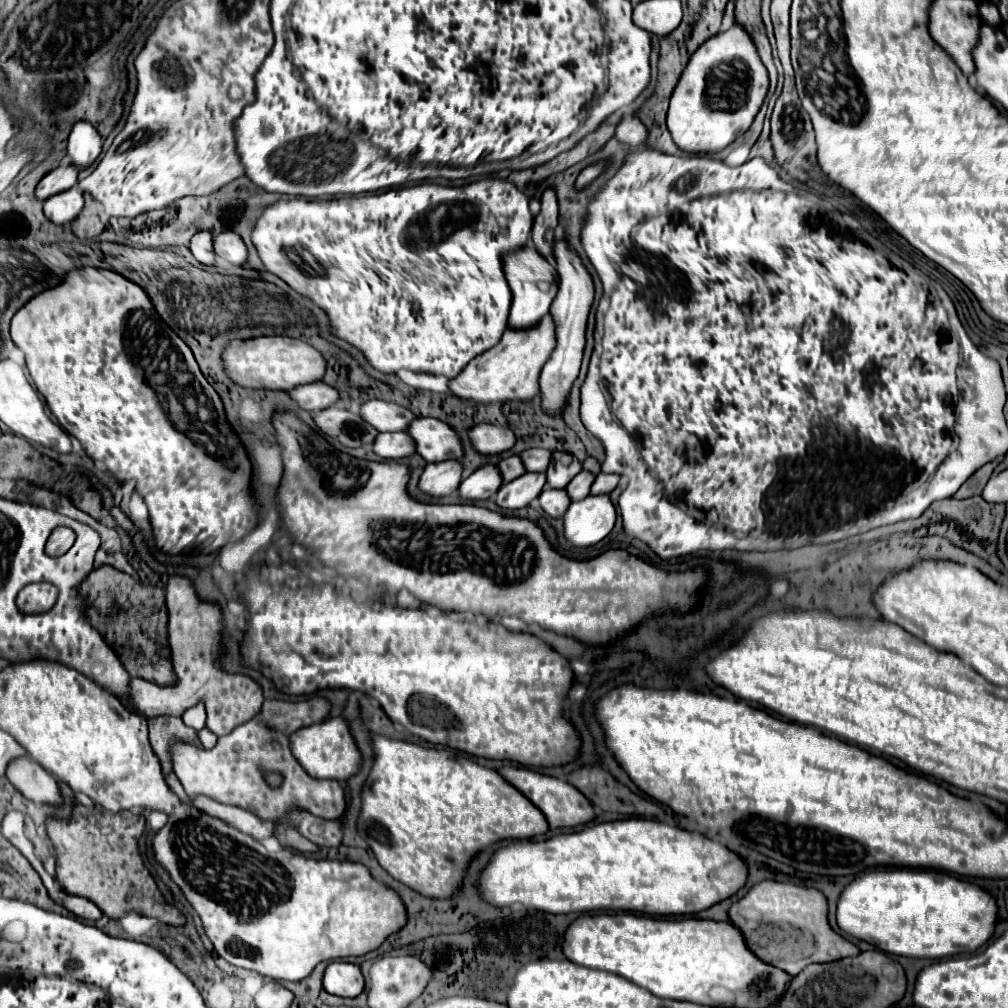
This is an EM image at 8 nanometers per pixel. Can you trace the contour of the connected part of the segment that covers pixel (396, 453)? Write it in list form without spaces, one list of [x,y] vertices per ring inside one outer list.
[[[384,432],[376,438],[372,450],[386,460],[398,460],[412,456],[416,452],[416,442],[408,432]]]

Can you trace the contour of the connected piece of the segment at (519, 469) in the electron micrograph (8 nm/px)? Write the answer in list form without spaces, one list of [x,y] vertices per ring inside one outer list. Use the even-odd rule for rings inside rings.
[[[514,454],[514,456],[504,458],[504,460],[500,462],[500,472],[502,472],[504,482],[512,482],[514,478],[526,474],[526,468],[524,468],[524,464],[522,464],[522,458]]]

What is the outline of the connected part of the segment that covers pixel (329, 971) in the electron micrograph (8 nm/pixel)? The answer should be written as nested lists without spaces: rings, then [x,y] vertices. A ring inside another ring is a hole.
[[[332,962],[324,972],[324,990],[334,996],[356,998],[364,990],[364,976],[354,964]]]

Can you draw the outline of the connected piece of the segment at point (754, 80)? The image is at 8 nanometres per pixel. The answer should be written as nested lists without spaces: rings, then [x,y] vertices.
[[[732,24],[728,30],[708,38],[690,58],[670,98],[666,116],[674,144],[690,154],[720,152],[742,136],[758,114],[768,92],[768,70],[764,68],[750,34]]]

